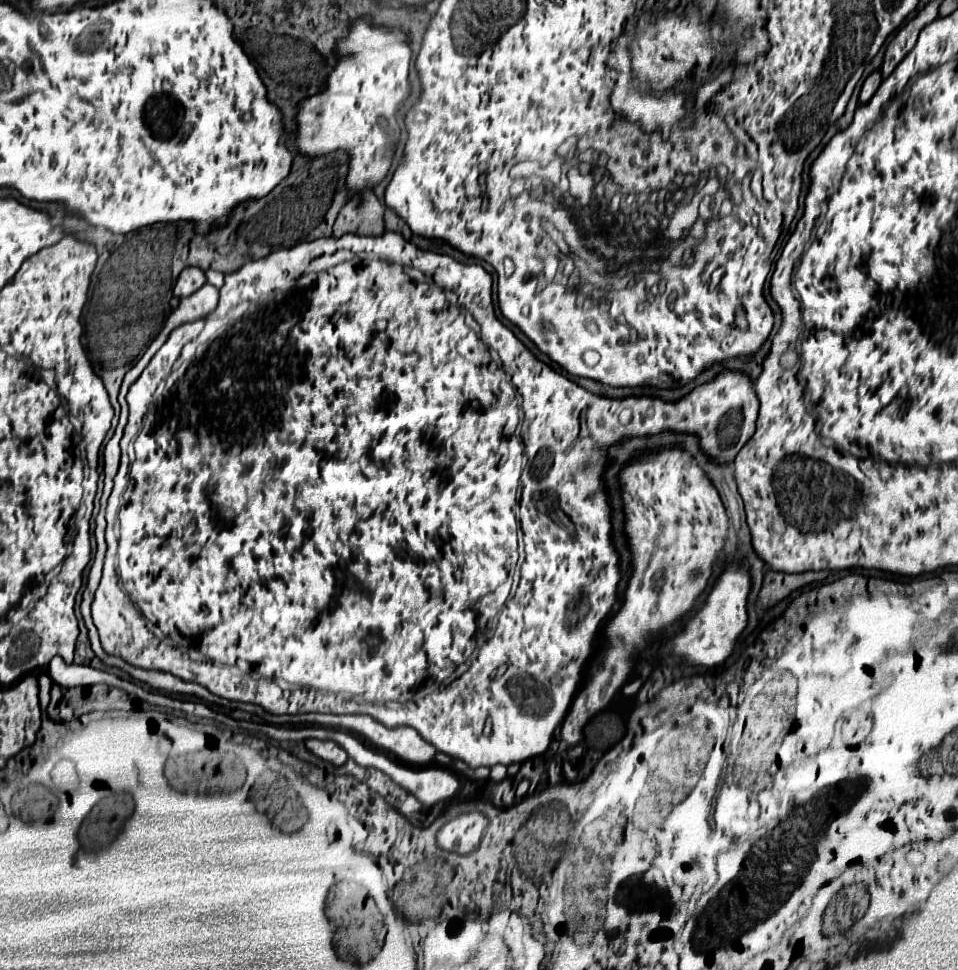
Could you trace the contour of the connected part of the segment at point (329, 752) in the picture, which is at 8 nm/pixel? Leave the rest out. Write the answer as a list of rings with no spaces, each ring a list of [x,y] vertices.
[[[306,739],[306,747],[308,747],[314,755],[318,755],[320,759],[324,759],[324,761],[328,761],[328,763],[336,765],[336,767],[344,765],[344,763],[346,763],[346,759],[348,759],[346,751],[344,751],[338,743],[334,743],[334,741]]]

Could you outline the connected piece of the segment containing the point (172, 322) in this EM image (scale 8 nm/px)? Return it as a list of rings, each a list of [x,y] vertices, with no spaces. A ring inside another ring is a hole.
[[[208,283],[202,285],[196,293],[192,293],[192,297],[180,299],[180,305],[168,315],[168,319],[164,321],[162,329],[158,331],[158,335],[154,337],[154,341],[144,351],[144,357],[140,357],[140,361],[126,373],[124,383],[132,383],[140,375],[140,371],[144,369],[144,365],[148,363],[148,359],[156,353],[156,349],[164,343],[164,339],[168,337],[168,333],[172,329],[176,329],[182,323],[188,323],[188,321],[196,321],[196,319],[206,317],[208,313],[212,313],[216,309],[216,305],[218,305],[218,289],[212,287],[212,285],[208,285]]]

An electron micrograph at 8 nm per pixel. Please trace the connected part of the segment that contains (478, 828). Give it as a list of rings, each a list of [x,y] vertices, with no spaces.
[[[480,811],[462,813],[438,829],[436,843],[440,849],[466,855],[476,851],[486,827],[488,827],[488,817],[484,813]]]

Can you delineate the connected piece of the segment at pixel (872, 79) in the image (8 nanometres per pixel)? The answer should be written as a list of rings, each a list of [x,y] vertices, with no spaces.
[[[874,71],[874,73],[870,73],[870,75],[866,77],[866,81],[862,83],[862,91],[860,91],[860,103],[868,103],[868,101],[870,101],[870,97],[874,95],[874,91],[878,89],[880,81],[882,81],[880,71]]]

